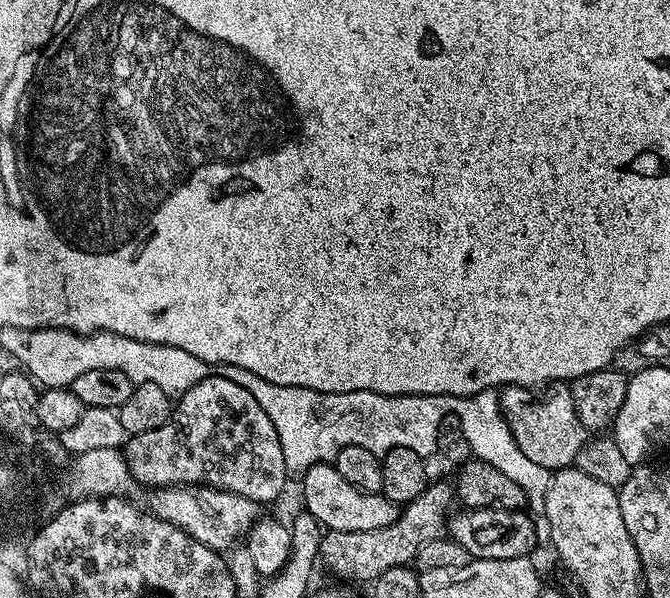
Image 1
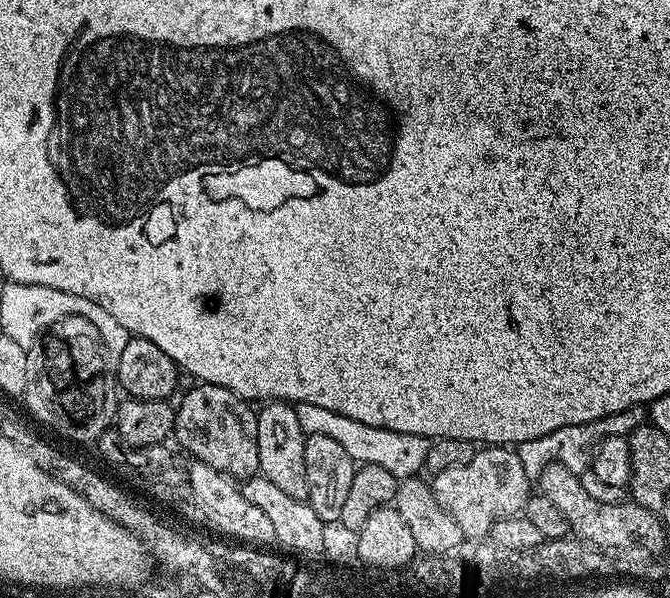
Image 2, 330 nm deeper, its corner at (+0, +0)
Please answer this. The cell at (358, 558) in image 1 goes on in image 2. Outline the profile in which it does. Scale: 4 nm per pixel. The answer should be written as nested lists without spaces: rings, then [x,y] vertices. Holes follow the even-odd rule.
[[[484,446],[466,462],[466,466],[454,466],[450,470],[442,470],[442,474],[432,476],[430,483],[434,498],[438,498],[438,506],[450,514],[458,522],[465,538],[484,538],[489,535],[491,528],[500,519],[519,517],[524,511],[524,504],[527,502],[530,489],[530,477],[520,461],[519,451],[508,446]]]

